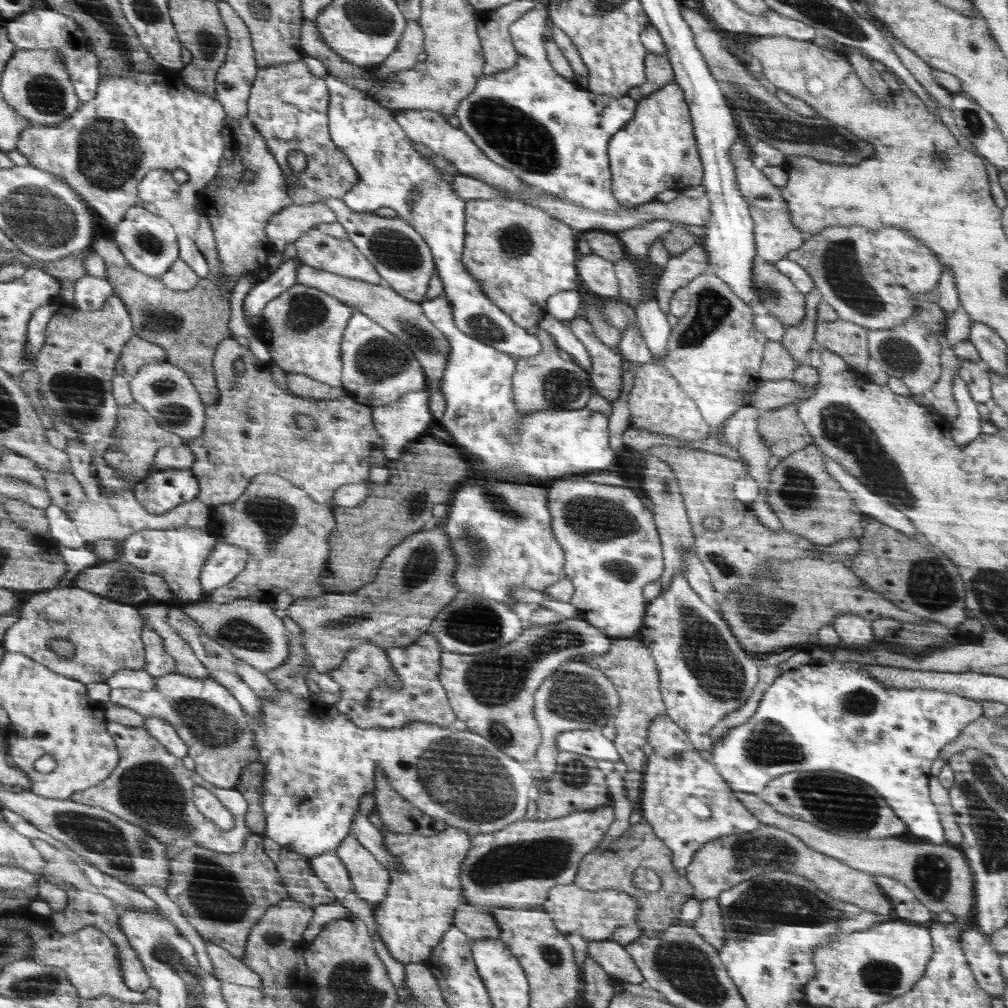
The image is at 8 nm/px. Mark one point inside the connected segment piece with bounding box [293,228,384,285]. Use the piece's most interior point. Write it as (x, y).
(314, 248)

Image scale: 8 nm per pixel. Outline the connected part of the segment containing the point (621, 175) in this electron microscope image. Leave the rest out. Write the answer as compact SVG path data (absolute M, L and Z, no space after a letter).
M674 80L656 93L643 97L633 120L613 134L608 153L614 198L625 207L646 204L664 190L680 194L688 186L702 184L704 179L704 163L698 150L689 103Z

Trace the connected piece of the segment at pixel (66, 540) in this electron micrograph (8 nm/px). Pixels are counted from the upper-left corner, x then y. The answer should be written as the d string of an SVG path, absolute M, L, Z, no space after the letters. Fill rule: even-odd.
M53 502L46 509L46 512L51 520L51 534L56 538L60 546L67 546L68 548L82 548L86 546L86 540L80 536L76 521L72 520L61 506Z

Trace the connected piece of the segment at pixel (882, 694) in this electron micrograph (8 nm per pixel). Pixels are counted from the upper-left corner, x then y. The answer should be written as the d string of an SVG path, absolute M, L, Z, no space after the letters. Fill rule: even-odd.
M844 661L843 663L814 663L801 666L800 670L790 670L782 676L778 676L774 682L764 691L761 696L758 708L755 713L740 726L732 726L715 742L714 748L710 750L710 761L717 768L718 774L729 784L733 791L742 791L743 793L758 794L764 790L770 781L774 781L786 773L802 772L802 770L838 770L864 780L866 784L873 786L878 794L885 798L892 809L906 823L908 823L909 831L914 836L921 836L922 839L928 840L930 843L944 844L945 829L941 825L940 812L937 810L933 799L928 796L928 778L930 778L930 769L936 757L941 754L946 745L956 740L965 726L970 722L976 721L977 718L983 716L984 708L979 701L963 697L962 695L929 688L896 688L887 687L884 683L874 680L868 672L866 672L859 662Z

